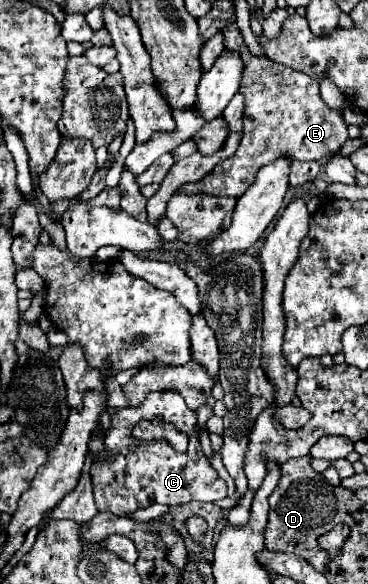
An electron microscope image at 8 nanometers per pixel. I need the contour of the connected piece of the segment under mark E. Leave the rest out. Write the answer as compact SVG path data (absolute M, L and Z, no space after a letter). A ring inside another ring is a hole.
M235 24L227 26L221 34L225 36L225 50L239 52L243 60L243 78L239 88L239 94L245 98L241 142L233 156L219 162L205 178L181 186L179 192L187 196L209 194L239 198L253 184L257 170L277 156L289 154L293 160L301 162L325 162L327 156L337 154L349 138L347 124L341 112L331 110L321 100L319 82L313 80L313 76L285 68L283 64L273 64L273 60L265 56L251 54Z

